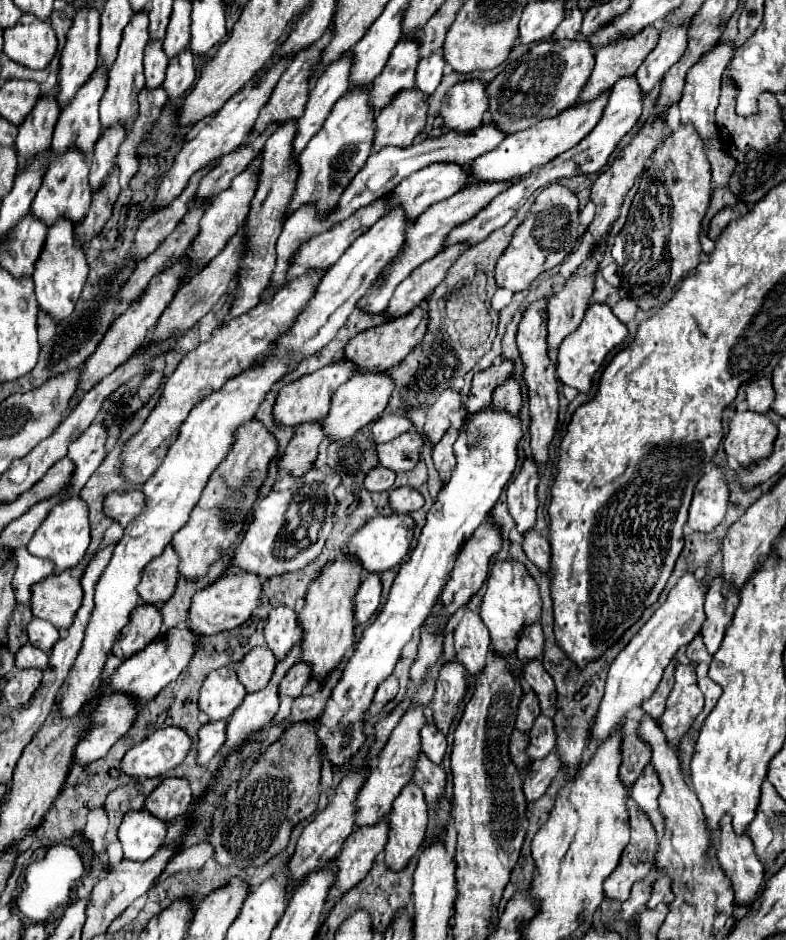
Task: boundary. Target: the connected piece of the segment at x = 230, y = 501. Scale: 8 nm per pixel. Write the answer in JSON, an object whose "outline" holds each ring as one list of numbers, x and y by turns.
{"outline":[[257,418,249,420,239,428,233,450,209,476,201,492,199,504,195,504,187,524,179,532,175,532,171,540,175,552,181,558,179,574,183,578,187,580,203,578,209,572,209,568,221,558,221,552,239,542,247,514,251,512,253,504,259,498,259,488,263,486,269,472,269,464,277,456,277,452,279,452,277,438]]}

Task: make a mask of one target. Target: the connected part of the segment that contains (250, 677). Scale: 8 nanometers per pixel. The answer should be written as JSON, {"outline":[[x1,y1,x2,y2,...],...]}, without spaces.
{"outline":[[257,646,245,658,239,662,237,676,245,684,247,692,257,692,267,686,273,668,275,668,275,656,267,646]]}

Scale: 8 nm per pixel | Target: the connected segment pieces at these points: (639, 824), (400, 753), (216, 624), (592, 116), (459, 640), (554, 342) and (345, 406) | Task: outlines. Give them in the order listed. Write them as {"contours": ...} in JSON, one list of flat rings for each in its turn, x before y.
{"contours":[[[629,808,631,840,623,850,619,866,605,880,605,894,613,900,627,900,635,882,643,880,655,866,657,852,657,832,647,814,641,814,637,808]],[[411,706,407,710,407,714,399,722,399,726,393,730,387,746,379,754,377,764,373,764,367,784,363,786,363,790,359,792,359,798,357,798,357,814,355,814,357,826,369,826,369,824,383,820,383,816,387,816,387,812,391,812,391,804,393,804,395,796,399,796,401,788,411,782,411,776,415,772,415,760,421,754,419,728,423,728,423,724,427,724,425,710,427,710,425,706]],[[227,572,207,588,199,590,193,596,189,620,187,626,199,634,199,636,213,636,223,630,233,630,249,620,253,610,261,604,261,588,263,582,257,576,251,576,251,572]],[[611,88,605,90,601,96,597,96,591,102,575,104,575,106,567,108,565,112,561,112,559,116,553,116,549,120,541,120,533,128,509,134,497,148,493,148,491,152,487,152,471,162,469,172,473,174,473,180,491,180,491,182,513,180,513,178,527,176,535,168,545,166,555,156,563,154,565,150,573,148,575,144,579,144,587,136,587,132,591,132,591,128,595,128,595,124,599,122,599,116,603,114,603,108,607,106,609,94,611,94]],[[465,612,455,628,455,650,457,660,467,668,467,672,481,676,487,658,491,656,491,640,479,614]],[[599,250,591,252,587,260,579,264,577,270,565,280,563,288,553,294,547,302,549,314,549,348,557,348,565,336,569,336,581,324,587,306,591,304,591,294,595,288,595,272,599,268]],[[357,372,355,376,351,376,345,384,341,384,341,388,333,394,331,400,331,410,327,414,327,418,323,420,323,430,327,434,329,440,343,440,343,438,351,438,357,430,361,430,363,426,367,426,369,422,377,420,383,410,389,404,389,398,395,390,395,378,389,372]]]}

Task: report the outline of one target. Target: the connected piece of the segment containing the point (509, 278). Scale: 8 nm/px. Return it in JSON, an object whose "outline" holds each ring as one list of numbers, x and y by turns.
{"outline":[[559,182,549,184,537,194,529,212,531,212,529,218,525,218,519,224,519,228,515,230,511,238,509,248,503,252,503,256,497,260,497,266,495,266,497,284,513,292,521,292,529,288,529,284,537,276,559,266,567,258,567,254,575,248,575,244,581,240,579,198,569,186,563,186]]}

